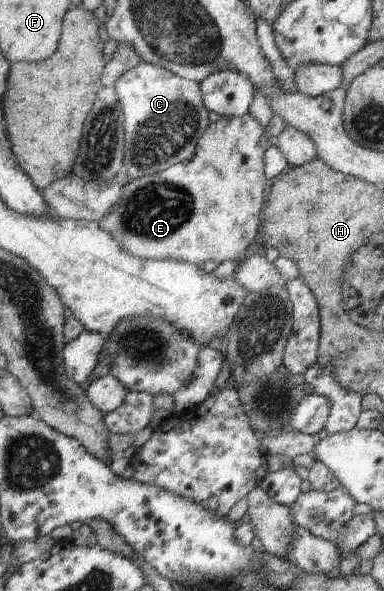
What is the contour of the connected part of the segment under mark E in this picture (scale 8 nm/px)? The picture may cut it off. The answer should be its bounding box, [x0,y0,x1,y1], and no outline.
[101,114,275,267]

